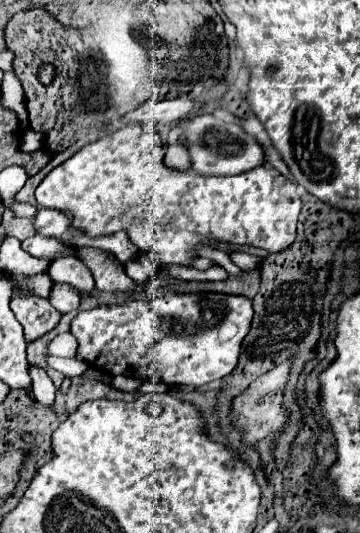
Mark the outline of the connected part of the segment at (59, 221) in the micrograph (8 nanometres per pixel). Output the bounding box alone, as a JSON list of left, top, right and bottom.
[35,208,71,236]

